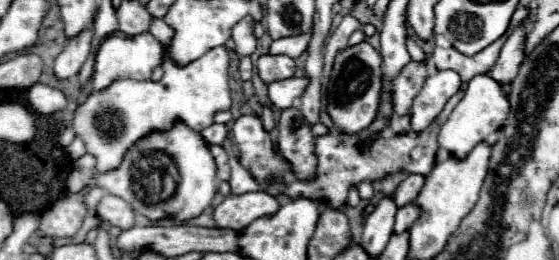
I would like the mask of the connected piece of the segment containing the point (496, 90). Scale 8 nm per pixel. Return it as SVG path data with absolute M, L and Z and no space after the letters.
M484 72L482 76L474 76L474 80L468 82L468 90L464 98L458 102L450 118L440 128L438 134L440 148L446 148L450 154L458 158L464 158L480 140L486 140L488 136L496 134L510 114L508 90L510 90L508 84L498 84L498 80L490 80L490 72Z

